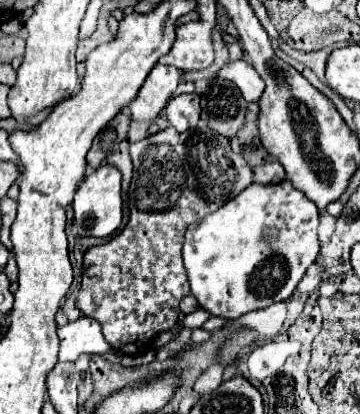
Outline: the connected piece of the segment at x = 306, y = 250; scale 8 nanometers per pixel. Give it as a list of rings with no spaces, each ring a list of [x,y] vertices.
[[[282,180],[278,184],[252,182],[222,208],[188,226],[182,254],[192,294],[212,316],[222,316],[228,320],[290,298],[296,284],[302,280],[308,266],[320,252],[316,238],[318,222],[320,220],[316,204],[312,204],[312,200],[308,200],[304,192],[292,188],[290,180]]]

